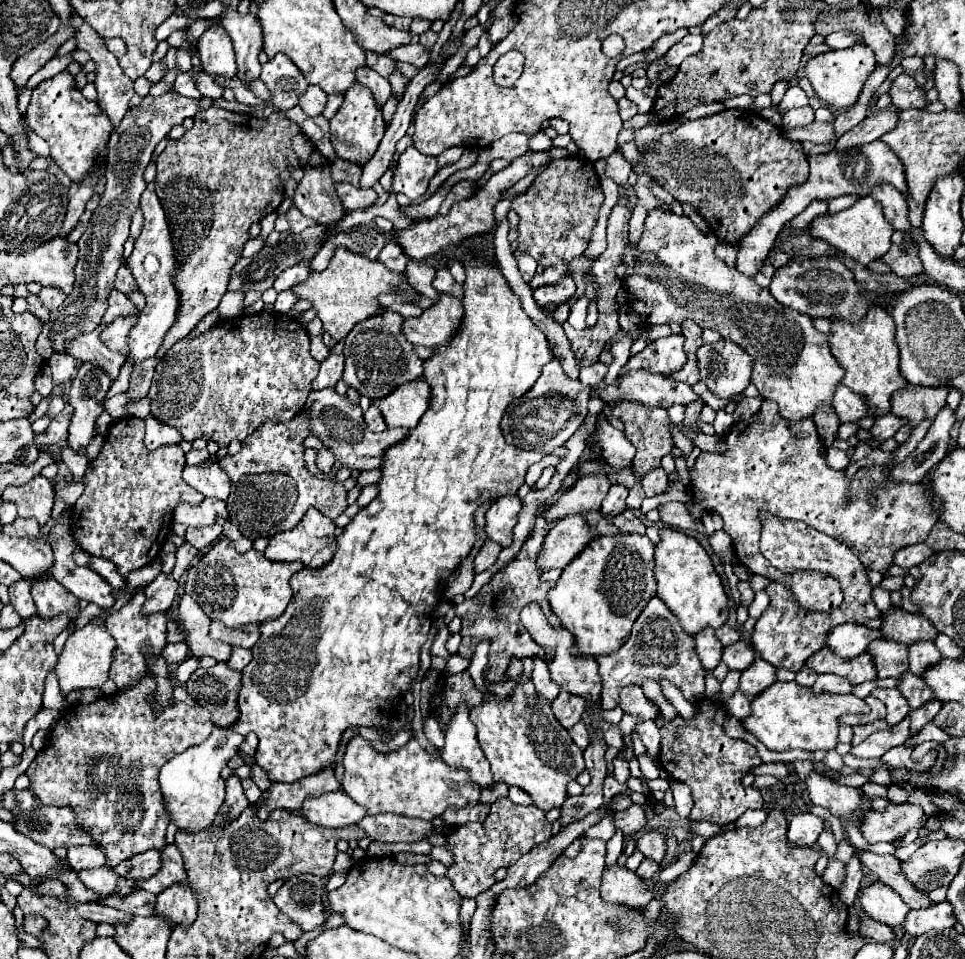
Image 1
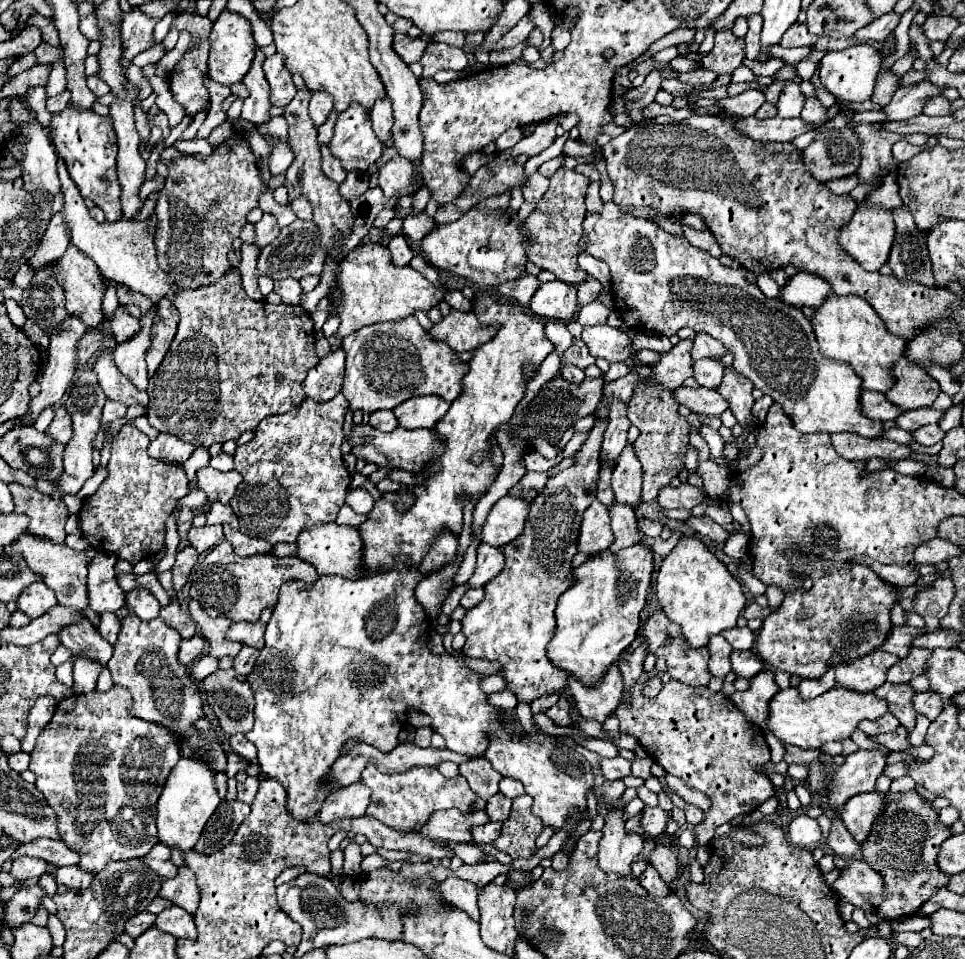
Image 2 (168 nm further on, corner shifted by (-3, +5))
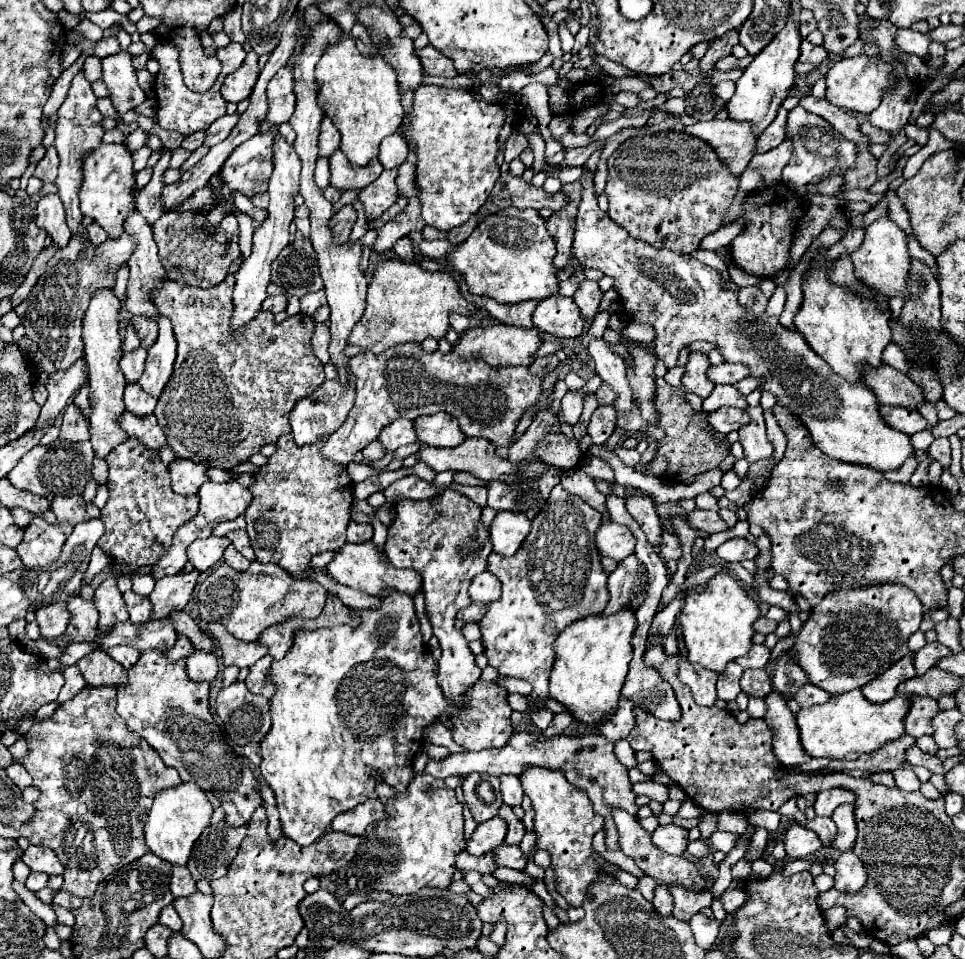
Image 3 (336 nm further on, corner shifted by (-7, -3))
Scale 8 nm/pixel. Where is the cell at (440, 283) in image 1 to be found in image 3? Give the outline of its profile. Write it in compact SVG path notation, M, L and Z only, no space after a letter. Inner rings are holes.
M452 312L452 316L450 316L450 324L452 324L452 328L460 334L460 332L464 332L466 328L472 328L474 326L474 318L472 316L462 316L462 314L456 314L456 312Z

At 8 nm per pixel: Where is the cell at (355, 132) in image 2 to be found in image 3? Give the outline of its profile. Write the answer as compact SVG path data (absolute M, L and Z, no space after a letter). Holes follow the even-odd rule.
M340 148L330 156L330 172L332 172L330 184L340 190L366 188L382 174L382 170L384 168L378 158L374 158L366 166L358 166L358 164L352 164Z

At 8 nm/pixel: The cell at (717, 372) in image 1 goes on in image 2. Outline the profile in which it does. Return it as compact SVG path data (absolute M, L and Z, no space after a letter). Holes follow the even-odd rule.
M726 368L722 386L716 388L728 402L730 402L730 410L736 416L740 426L750 426L752 424L752 406L754 406L754 398L752 398L752 388L754 384L738 374L734 368Z

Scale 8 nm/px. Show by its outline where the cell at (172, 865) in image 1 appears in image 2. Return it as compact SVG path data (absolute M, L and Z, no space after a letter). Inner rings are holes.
M178 868L178 876L164 880L158 896L170 900L172 904L184 908L188 914L196 914L196 908L200 904L200 890L196 884L196 876L192 870Z

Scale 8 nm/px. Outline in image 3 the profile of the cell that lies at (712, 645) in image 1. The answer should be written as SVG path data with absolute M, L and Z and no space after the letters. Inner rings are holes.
M734 660L726 666L726 670L720 674L718 678L718 698L730 702L736 698L736 694L740 692L740 676L742 676L744 668L740 668L740 664L736 664Z

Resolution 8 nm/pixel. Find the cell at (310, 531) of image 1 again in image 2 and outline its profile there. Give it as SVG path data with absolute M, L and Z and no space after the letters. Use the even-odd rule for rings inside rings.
M336 522L312 526L304 530L298 538L298 558L310 562L320 576L342 576L342 578L360 578L366 574L364 560L362 560L362 538L356 528L338 526Z

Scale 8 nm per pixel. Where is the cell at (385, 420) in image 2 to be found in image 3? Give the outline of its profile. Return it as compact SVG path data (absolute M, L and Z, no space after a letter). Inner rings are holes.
M394 420L384 428L378 436L378 442L384 446L386 452L394 452L398 446L416 442L416 432L412 428L412 420Z

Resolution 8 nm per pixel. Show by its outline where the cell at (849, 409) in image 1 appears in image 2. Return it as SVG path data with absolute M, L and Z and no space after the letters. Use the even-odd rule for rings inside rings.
M862 390L860 404L862 404L862 412L872 420L896 420L896 416L902 414L902 410L890 404L886 396L880 392Z

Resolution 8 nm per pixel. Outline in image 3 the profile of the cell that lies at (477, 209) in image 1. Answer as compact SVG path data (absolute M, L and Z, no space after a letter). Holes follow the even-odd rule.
M508 207L486 216L470 238L446 254L446 262L466 280L472 294L492 296L502 304L514 304L522 300L542 300L556 294L558 280L554 276L556 266L552 264L554 254L556 244L538 211Z

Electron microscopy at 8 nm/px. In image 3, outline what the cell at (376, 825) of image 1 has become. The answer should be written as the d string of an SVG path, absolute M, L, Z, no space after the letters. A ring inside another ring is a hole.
M496 816L492 820L484 822L484 824L478 824L478 828L474 830L474 834L466 842L466 850L472 856L486 854L492 848L496 848L496 844L502 844L504 836L506 836L506 822Z

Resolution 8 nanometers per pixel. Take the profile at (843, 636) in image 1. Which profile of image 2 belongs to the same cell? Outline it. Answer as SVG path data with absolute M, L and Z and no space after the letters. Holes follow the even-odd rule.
M894 626L888 640L882 644L882 650L904 658L908 656L908 650L912 648L912 636L920 636L924 632L926 630L914 628L914 626Z

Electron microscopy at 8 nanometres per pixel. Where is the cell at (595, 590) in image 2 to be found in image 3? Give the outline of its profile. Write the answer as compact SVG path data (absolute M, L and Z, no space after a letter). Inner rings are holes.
M622 608L612 616L594 614L568 624L554 642L556 660L550 672L550 698L562 702L584 724L606 720L620 698L620 688L632 660L630 642L634 632L636 612L632 608Z

